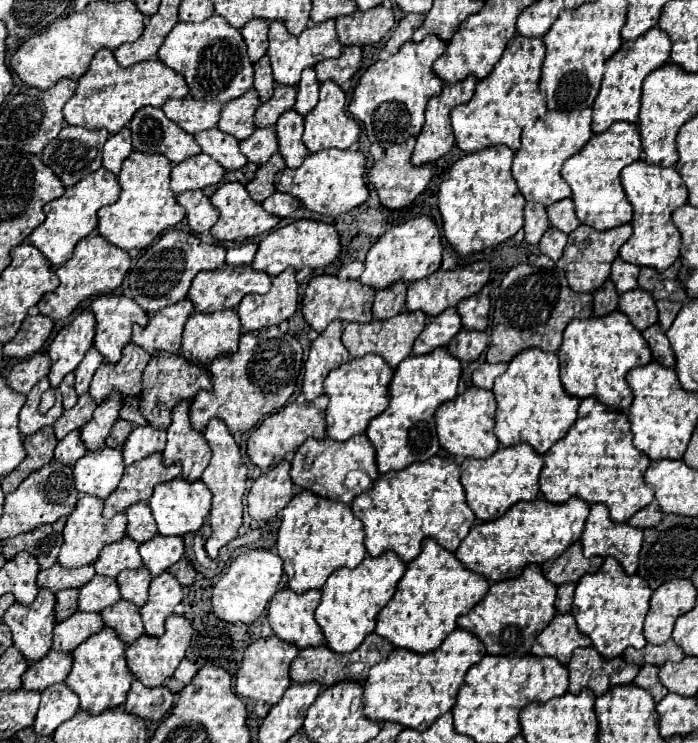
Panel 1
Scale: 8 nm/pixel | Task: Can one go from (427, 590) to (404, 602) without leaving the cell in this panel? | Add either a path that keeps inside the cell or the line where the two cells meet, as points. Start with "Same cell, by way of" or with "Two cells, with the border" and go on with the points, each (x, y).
Same cell, by way of (420, 595)

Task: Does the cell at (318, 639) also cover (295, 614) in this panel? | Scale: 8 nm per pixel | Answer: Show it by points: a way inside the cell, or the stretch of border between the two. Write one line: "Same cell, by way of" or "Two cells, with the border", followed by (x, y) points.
Same cell, by way of (312, 632)

